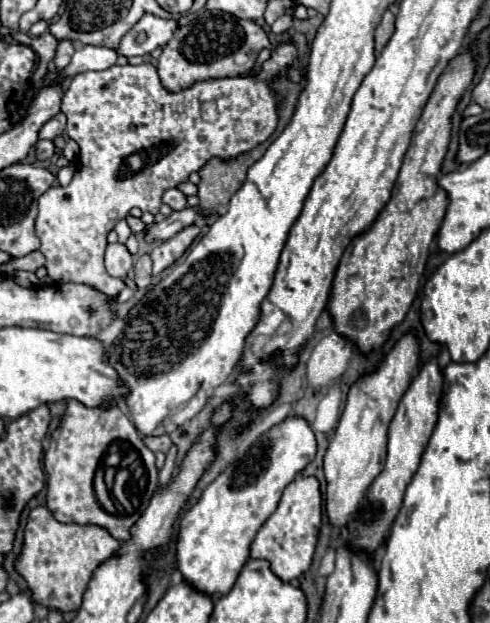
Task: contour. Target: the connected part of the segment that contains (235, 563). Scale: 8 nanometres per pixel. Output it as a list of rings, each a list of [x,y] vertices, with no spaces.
[[[287,417],[283,423],[271,427],[267,433],[261,435],[261,441],[253,443],[251,449],[245,453],[243,459],[231,463],[201,495],[201,499],[181,517],[179,521],[179,535],[177,535],[177,561],[175,567],[181,571],[183,581],[189,583],[195,591],[217,597],[227,595],[231,591],[243,563],[249,559],[249,547],[255,539],[259,527],[269,519],[269,515],[277,509],[281,493],[287,483],[295,479],[295,475],[313,461],[317,453],[315,435],[309,423],[303,417]]]

